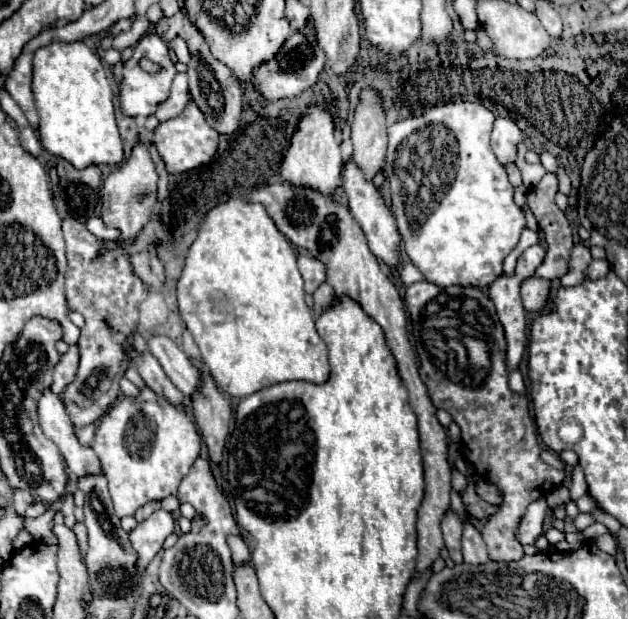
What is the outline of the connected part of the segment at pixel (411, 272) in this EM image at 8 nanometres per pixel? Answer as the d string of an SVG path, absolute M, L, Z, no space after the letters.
M406 262L406 264L400 268L400 276L402 276L402 282L404 282L406 286L424 280L424 274L422 274L412 262Z

